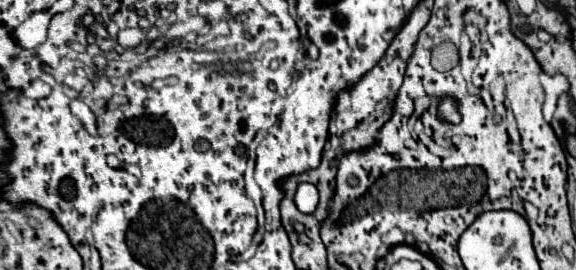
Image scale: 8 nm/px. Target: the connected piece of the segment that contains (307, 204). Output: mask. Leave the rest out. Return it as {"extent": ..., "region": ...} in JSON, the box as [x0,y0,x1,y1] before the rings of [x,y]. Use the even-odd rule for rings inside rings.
{"extent":[295,184,319,214],"region":[[[299,184],[295,194],[295,204],[303,214],[313,214],[319,204],[319,192],[313,184]]]}

